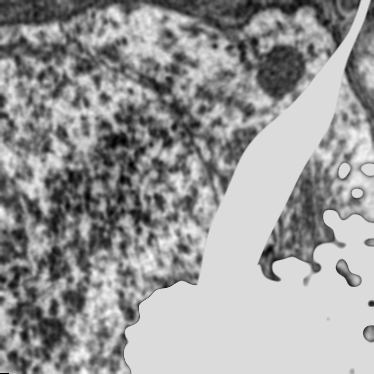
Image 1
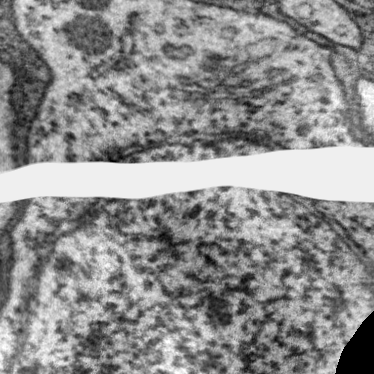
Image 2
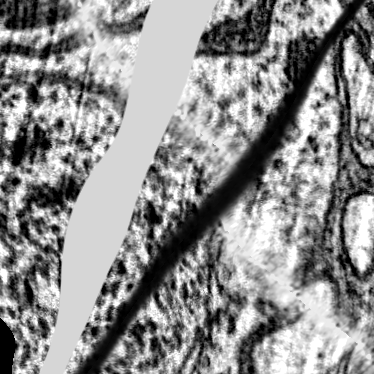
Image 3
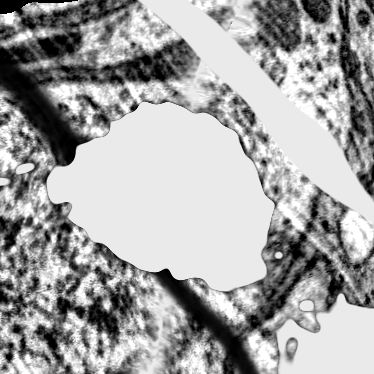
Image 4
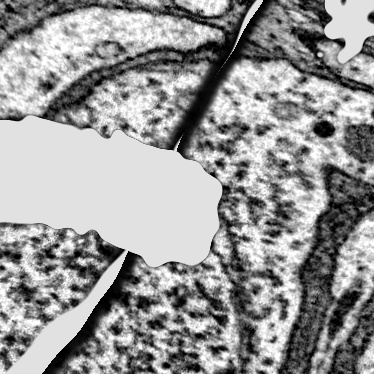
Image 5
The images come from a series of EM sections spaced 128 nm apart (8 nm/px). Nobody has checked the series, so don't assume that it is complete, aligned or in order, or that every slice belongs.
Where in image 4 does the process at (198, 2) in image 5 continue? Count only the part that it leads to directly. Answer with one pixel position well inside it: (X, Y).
(359, 226)

